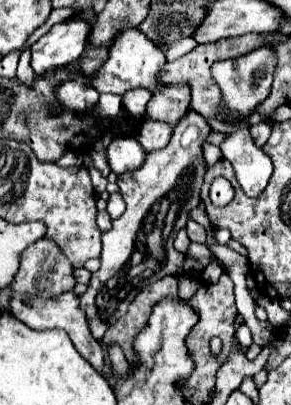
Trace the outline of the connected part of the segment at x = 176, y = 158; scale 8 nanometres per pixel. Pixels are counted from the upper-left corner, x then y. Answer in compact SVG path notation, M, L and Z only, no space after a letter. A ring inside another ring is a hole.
M189 111L173 129L171 141L163 149L147 153L141 169L119 175L119 189L127 203L125 213L113 221L111 231L103 233L101 267L93 273L87 291L81 295L81 309L87 315L89 329L95 339L101 339L105 331L127 313L129 303L141 293L145 285L151 285L165 275L177 275L183 271L185 255L173 247L173 239L179 229L189 221L189 211L201 203L201 185L207 173L207 161L203 157L205 137L211 133L203 115ZM189 125L201 129L201 139L189 147L181 145L181 135Z

